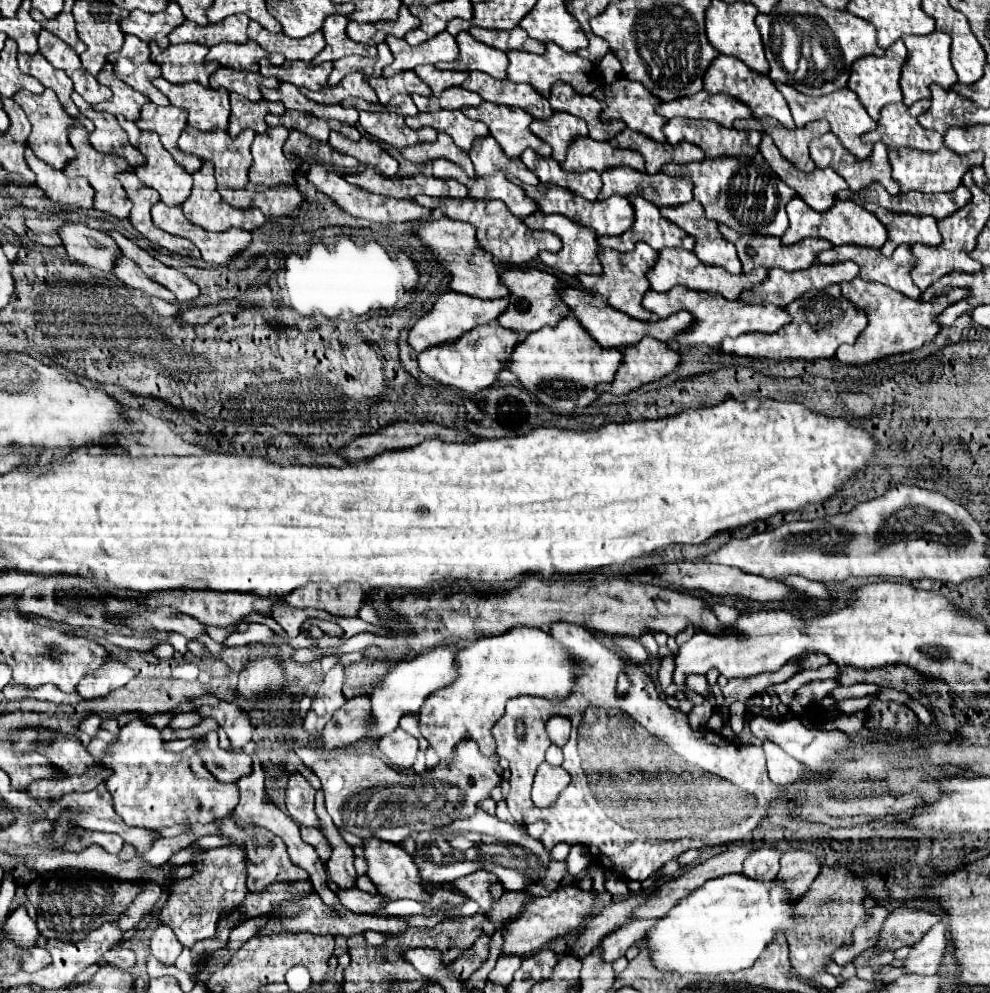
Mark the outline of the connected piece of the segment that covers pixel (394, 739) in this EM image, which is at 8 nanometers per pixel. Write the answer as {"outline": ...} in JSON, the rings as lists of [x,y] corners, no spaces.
{"outline":[[[397,727],[393,733],[379,739],[379,749],[387,757],[387,761],[399,771],[411,769],[411,765],[415,763],[417,747],[419,747],[417,739],[405,733],[401,727]]]}

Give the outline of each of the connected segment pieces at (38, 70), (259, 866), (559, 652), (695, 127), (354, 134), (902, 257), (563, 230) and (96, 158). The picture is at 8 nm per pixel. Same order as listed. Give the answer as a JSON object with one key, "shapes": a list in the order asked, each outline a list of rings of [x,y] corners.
{"shapes":[[[[35,53],[33,57],[29,57],[29,65],[31,65],[31,71],[29,75],[33,75],[35,79],[39,79],[43,83],[43,87],[49,87],[57,93],[61,105],[65,107],[65,111],[73,117],[73,119],[79,119],[81,125],[91,133],[95,127],[93,127],[93,121],[83,117],[81,111],[77,109],[77,105],[71,101],[71,93],[73,93],[73,81],[59,69],[55,69],[41,53]]],[[[225,815],[221,819],[215,819],[213,823],[217,823],[219,827],[219,835],[227,837],[229,843],[233,845],[241,845],[245,847],[245,859],[247,859],[247,889],[251,891],[263,891],[265,887],[269,887],[271,883],[277,881],[307,881],[309,875],[295,867],[295,863],[289,859],[287,855],[287,847],[283,845],[283,841],[279,837],[275,837],[269,829],[259,827],[259,825],[247,825],[241,827],[235,823],[233,815]]],[[[515,627],[497,637],[483,637],[471,643],[469,647],[461,649],[457,653],[455,663],[459,671],[457,679],[451,685],[435,691],[417,713],[421,735],[437,751],[441,763],[453,761],[455,747],[463,739],[475,741],[479,745],[479,751],[485,757],[491,757],[491,753],[495,753],[495,739],[491,727],[503,717],[505,703],[521,695],[535,695],[535,697],[547,697],[549,701],[563,701],[567,697],[567,689],[571,689],[571,673],[575,673],[575,665],[567,665],[567,661],[563,661],[563,647],[559,647],[559,643],[549,633],[543,633],[541,629],[535,627]]],[[[669,119],[665,135],[671,145],[691,141],[699,145],[709,159],[715,157],[753,157],[761,141],[759,131],[737,131],[703,119]]],[[[285,111],[285,115],[267,115],[265,117],[267,125],[269,127],[285,127],[285,129],[295,129],[295,131],[301,131],[317,141],[323,141],[327,143],[329,139],[329,133],[331,131],[339,131],[343,133],[345,137],[349,137],[351,141],[359,141],[361,139],[361,133],[347,125],[347,123],[341,123],[341,121],[327,121],[327,119],[319,119],[319,117],[311,117],[307,113],[295,113],[295,111]]],[[[841,245],[841,247],[833,247],[829,251],[819,253],[819,263],[823,263],[823,265],[835,265],[835,263],[843,263],[847,259],[855,261],[861,267],[861,277],[867,281],[883,283],[883,285],[887,285],[887,287],[891,287],[891,289],[895,289],[907,297],[919,297],[921,295],[919,287],[911,281],[911,275],[909,275],[911,269],[915,267],[915,257],[913,257],[909,245],[899,245],[891,257],[885,257],[879,249],[859,247],[859,245]]],[[[533,213],[531,217],[525,219],[525,225],[529,229],[543,229],[543,231],[551,231],[555,235],[559,235],[563,239],[563,249],[557,251],[557,253],[541,253],[539,259],[555,269],[555,271],[561,271],[561,273],[567,273],[567,275],[577,275],[577,273],[593,273],[593,275],[601,275],[603,273],[603,265],[597,257],[599,253],[599,243],[597,243],[597,233],[589,227],[583,227],[583,225],[577,225],[573,223],[571,219],[563,217],[563,215],[547,215],[547,213]]],[[[77,125],[71,127],[71,145],[73,149],[77,151],[77,159],[71,161],[71,165],[67,165],[65,169],[65,175],[71,179],[71,177],[85,177],[89,181],[89,185],[95,189],[95,209],[103,211],[103,213],[109,213],[117,219],[127,219],[129,213],[131,213],[131,201],[127,201],[127,195],[123,193],[123,187],[119,185],[119,179],[115,177],[117,173],[125,173],[129,167],[127,167],[127,161],[123,161],[123,157],[115,157],[115,155],[103,155],[99,151],[95,151],[89,143],[89,133],[83,131],[83,127]]]]}

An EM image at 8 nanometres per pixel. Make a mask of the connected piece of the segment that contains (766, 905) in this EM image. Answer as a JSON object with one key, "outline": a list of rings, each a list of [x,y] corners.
{"outline":[[[723,875],[717,879],[707,881],[683,901],[679,901],[663,919],[659,919],[645,935],[645,949],[655,969],[663,973],[677,973],[677,975],[719,975],[719,973],[733,973],[751,967],[759,953],[769,945],[773,937],[773,929],[789,929],[795,925],[793,915],[795,905],[789,901],[789,893],[779,885],[779,881],[755,881],[749,877],[739,875]]]}

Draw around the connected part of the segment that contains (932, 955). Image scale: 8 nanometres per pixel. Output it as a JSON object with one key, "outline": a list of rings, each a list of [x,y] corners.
{"outline":[[[937,923],[925,933],[923,939],[919,939],[915,945],[911,945],[911,953],[903,959],[903,971],[907,975],[935,975],[943,953],[945,953],[945,923]]]}

